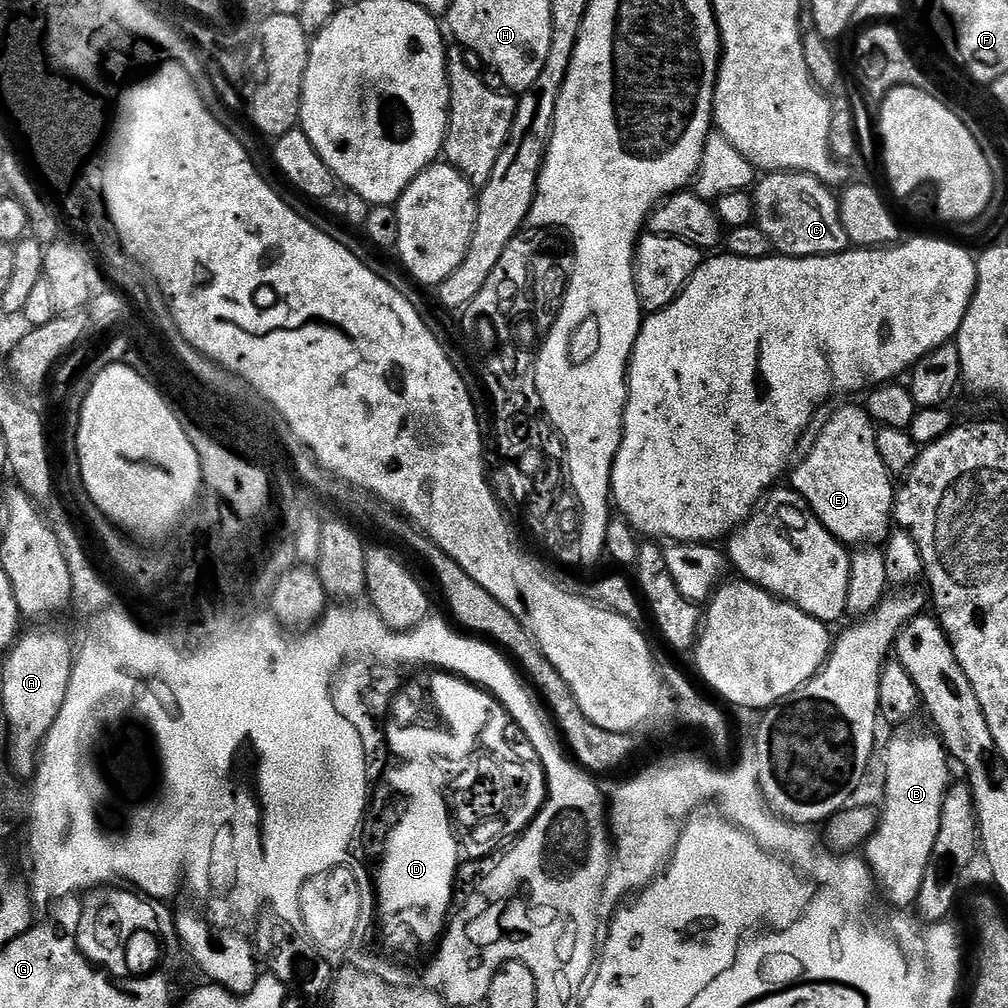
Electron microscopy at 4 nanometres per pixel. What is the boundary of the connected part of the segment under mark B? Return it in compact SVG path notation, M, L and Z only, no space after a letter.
M904 732L901 736L894 737L884 752L884 809L879 809L875 832L866 841L866 859L879 895L893 909L907 909L915 905L918 898L923 874L926 873L930 854L938 839L943 800L950 783L948 764L950 765L948 750L935 734L927 736L924 732Z

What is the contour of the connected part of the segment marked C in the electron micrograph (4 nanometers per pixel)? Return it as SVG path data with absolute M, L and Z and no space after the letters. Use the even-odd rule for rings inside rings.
M774 172L763 177L765 180L755 185L754 188L754 223L756 227L762 230L762 234L766 234L766 238L770 238L773 249L781 256L837 256L840 252L849 251L848 235L842 226L842 218L840 217L840 206L837 197L832 197L833 189L820 181L817 176L807 176L804 172Z

